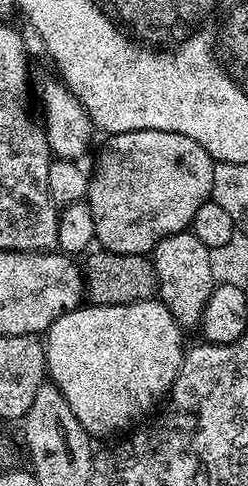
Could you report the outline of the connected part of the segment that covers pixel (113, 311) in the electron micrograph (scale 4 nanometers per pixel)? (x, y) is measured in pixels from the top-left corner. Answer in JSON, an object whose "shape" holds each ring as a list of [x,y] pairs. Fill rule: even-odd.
{"shape":[[[157,298],[128,305],[79,305],[75,311],[64,313],[52,321],[44,333],[46,374],[49,382],[55,383],[60,393],[64,393],[64,401],[68,401],[72,413],[76,413],[76,421],[84,425],[89,435],[117,436],[141,424],[147,418],[145,415],[169,396],[170,386],[176,381],[182,364],[182,335],[183,328]]]}

